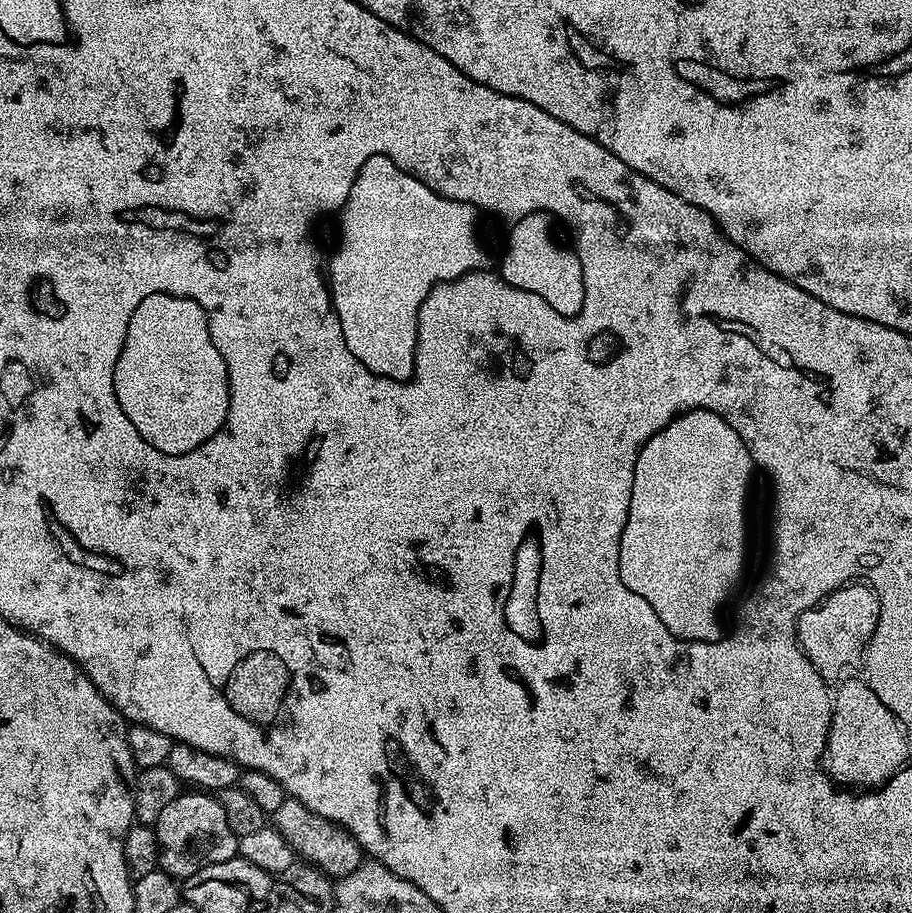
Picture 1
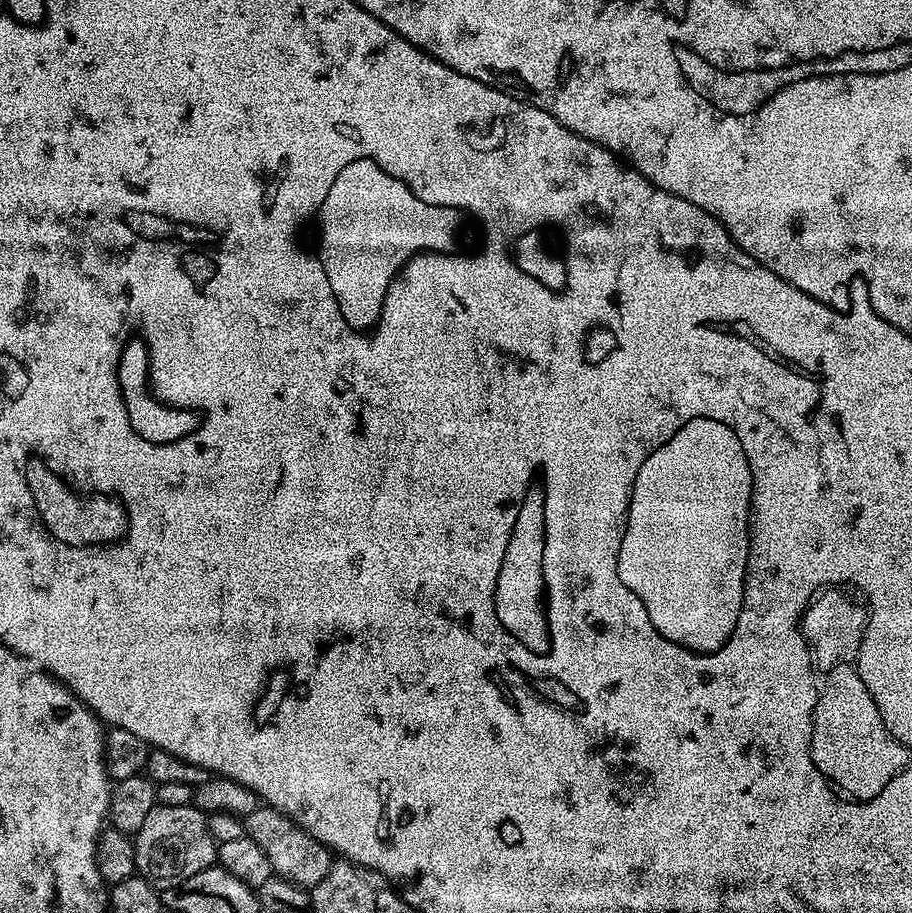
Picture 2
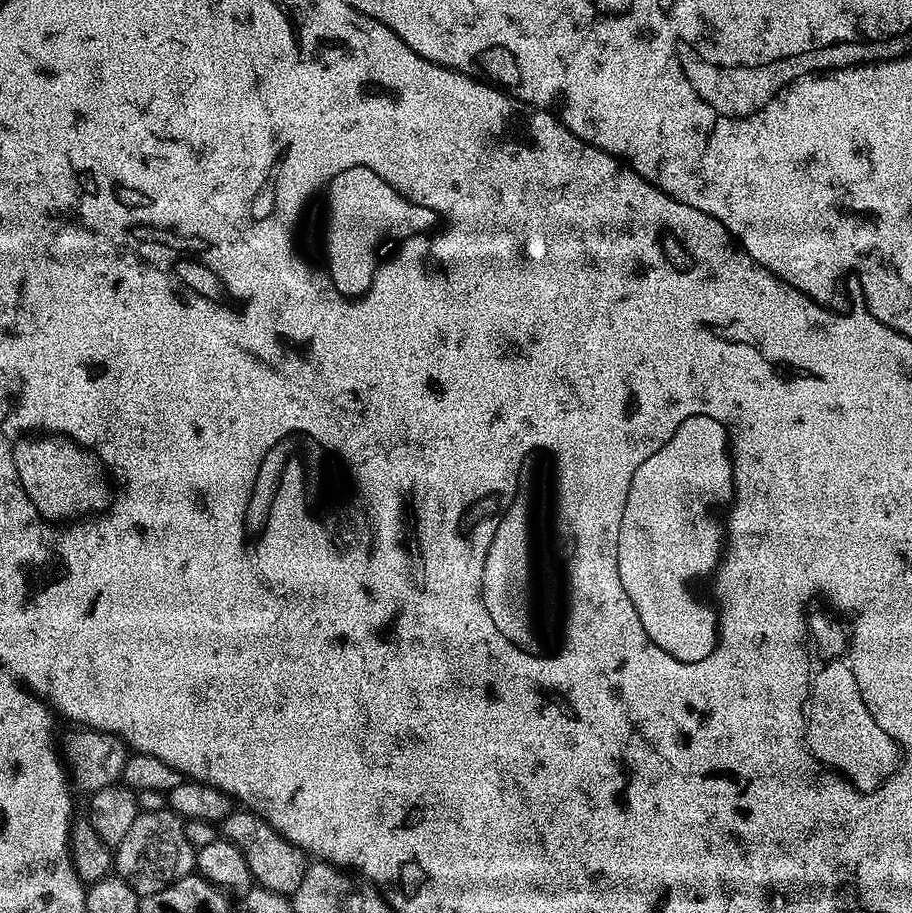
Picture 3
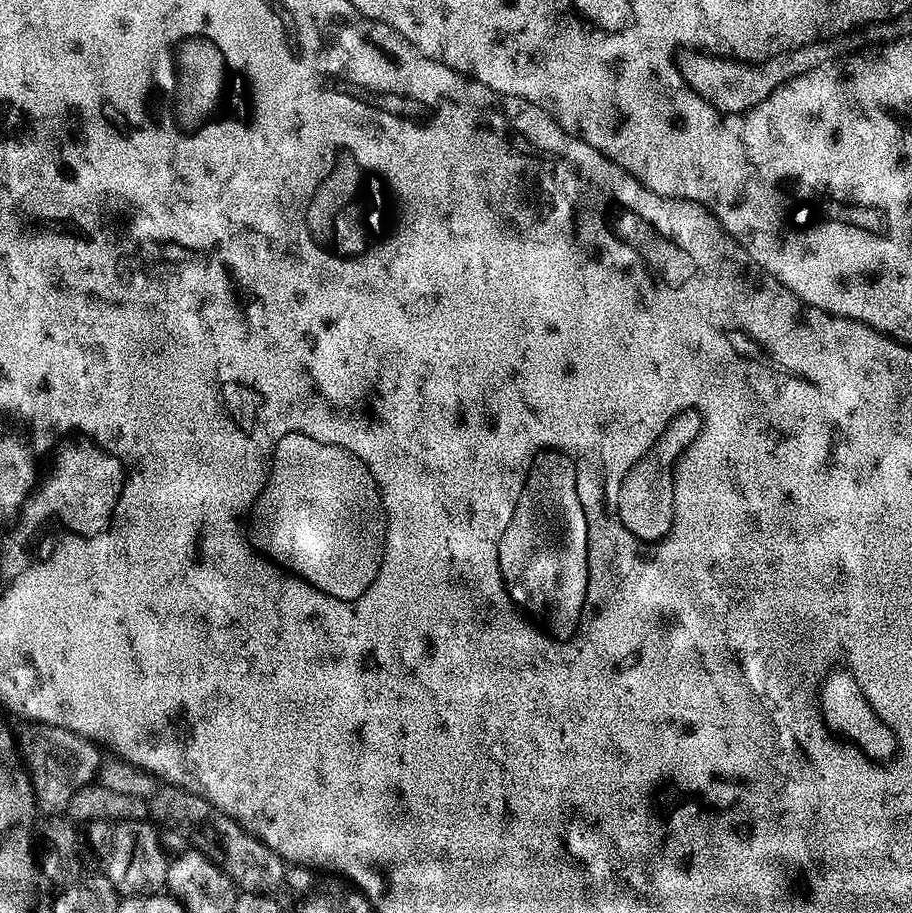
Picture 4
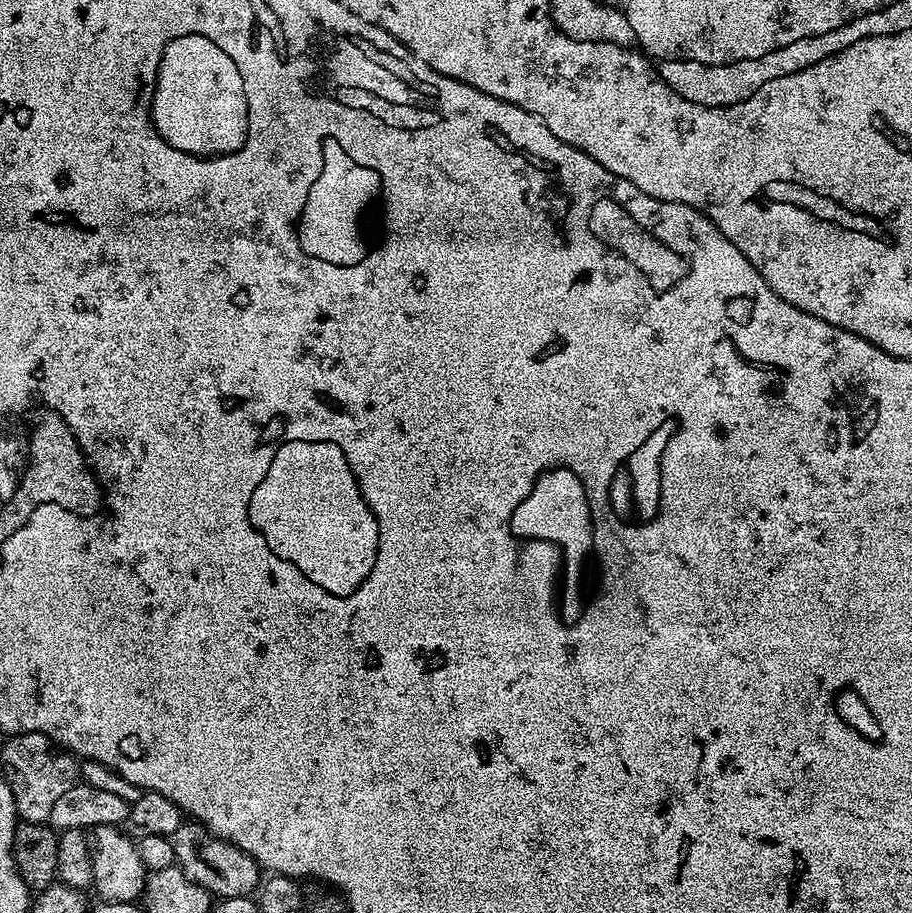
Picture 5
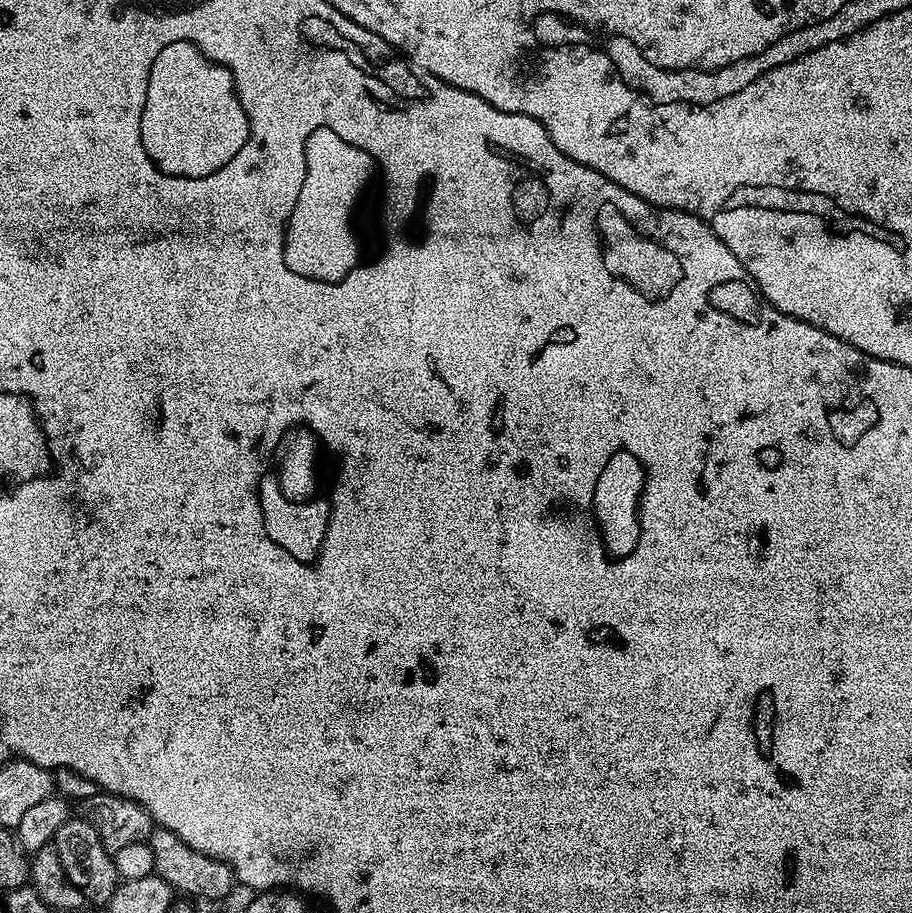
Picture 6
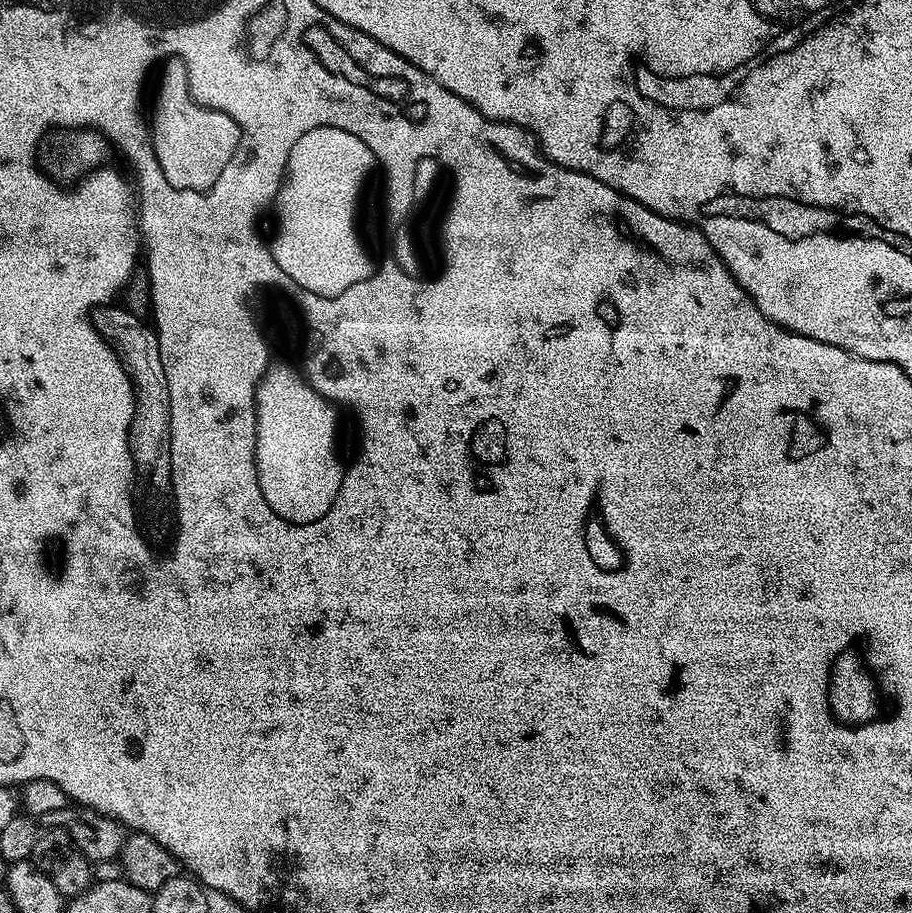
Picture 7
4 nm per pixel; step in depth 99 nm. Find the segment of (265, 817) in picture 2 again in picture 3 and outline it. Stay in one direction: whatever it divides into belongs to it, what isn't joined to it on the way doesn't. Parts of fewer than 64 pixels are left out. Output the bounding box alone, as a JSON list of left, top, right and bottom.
[222,810,306,897]

